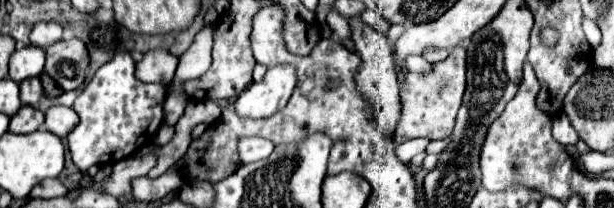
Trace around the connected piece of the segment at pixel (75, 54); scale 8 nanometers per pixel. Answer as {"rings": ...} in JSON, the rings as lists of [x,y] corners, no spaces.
{"rings":[[[79,38],[61,40],[47,48],[45,72],[63,90],[77,90],[85,82],[87,66],[89,66],[87,46]]]}

